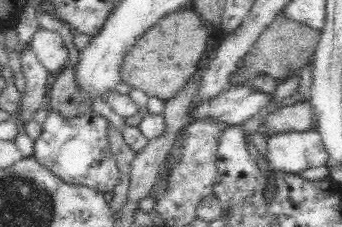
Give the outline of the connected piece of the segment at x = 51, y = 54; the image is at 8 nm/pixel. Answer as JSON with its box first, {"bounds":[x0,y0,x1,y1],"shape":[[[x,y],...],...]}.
{"bounds":[30,28,68,75],"shape":[[[40,28],[30,43],[42,66],[55,75],[68,64],[68,49],[62,37],[54,31]]]}

